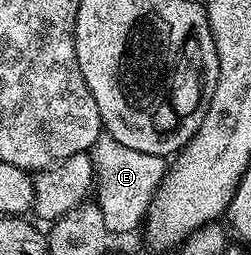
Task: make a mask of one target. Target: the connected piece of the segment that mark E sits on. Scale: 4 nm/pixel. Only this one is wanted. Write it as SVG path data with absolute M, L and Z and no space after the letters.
M106 133L94 143L89 154L96 176L95 202L101 209L105 229L108 229L112 236L119 237L133 232L138 225L140 228L147 216L155 190L163 182L168 170L166 158L126 148Z

